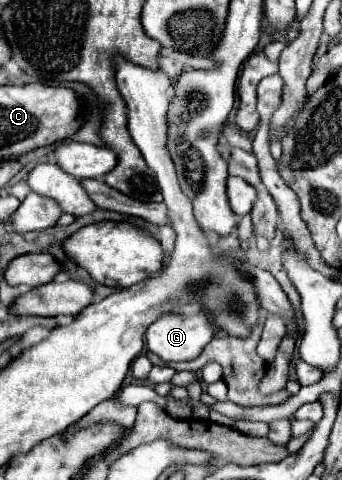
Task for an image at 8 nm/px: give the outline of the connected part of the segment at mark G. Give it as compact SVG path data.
M179 313L161 315L145 333L151 353L169 361L191 361L213 339L213 325L207 313L185 317Z

